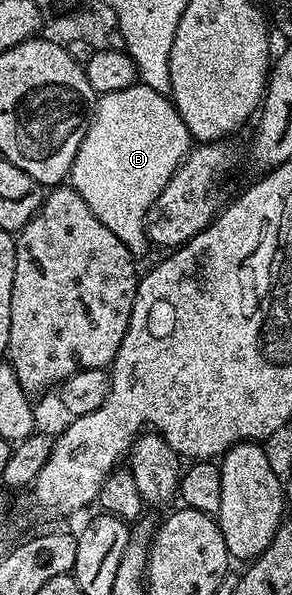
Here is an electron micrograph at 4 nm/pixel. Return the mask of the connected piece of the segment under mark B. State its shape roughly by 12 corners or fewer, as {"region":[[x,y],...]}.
{"region":[[136,81],[98,96],[70,186],[139,257],[193,140]]}

